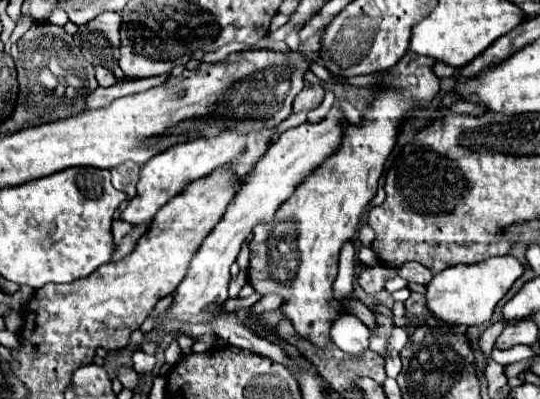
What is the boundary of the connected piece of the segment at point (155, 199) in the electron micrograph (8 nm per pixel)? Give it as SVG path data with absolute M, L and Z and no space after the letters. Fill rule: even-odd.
M223 129L213 137L199 137L187 143L179 143L169 147L167 151L151 157L149 163L141 167L141 177L137 183L137 195L129 201L125 211L121 213L123 221L129 223L151 223L153 215L161 205L165 205L169 199L179 195L189 183L207 177L211 171L231 165L235 179L243 179L259 161L259 157L265 155L271 137L275 131L271 129L261 129L261 131L249 131L249 133L239 133L231 129Z

